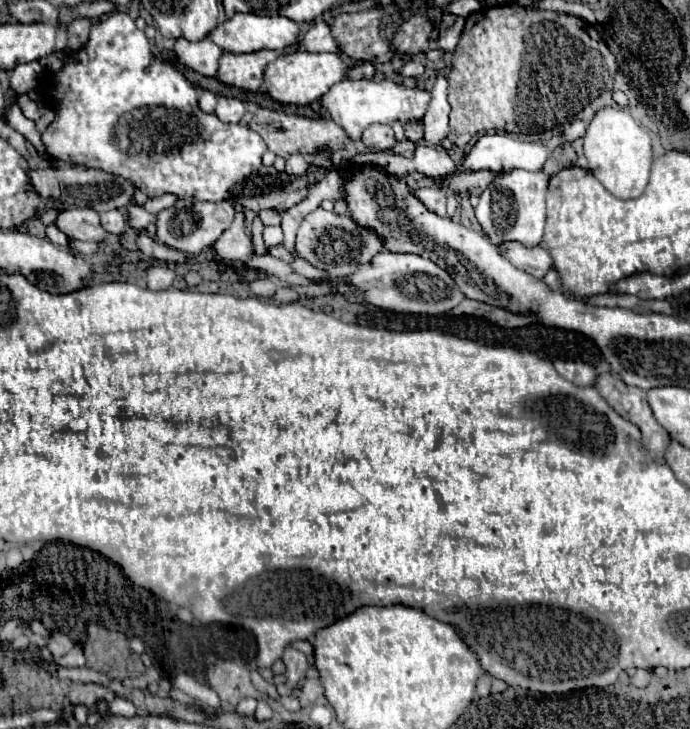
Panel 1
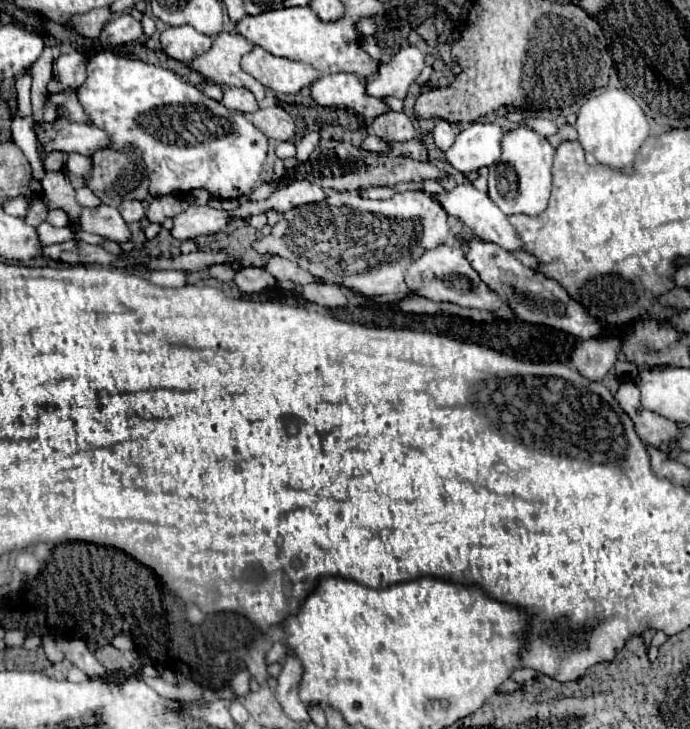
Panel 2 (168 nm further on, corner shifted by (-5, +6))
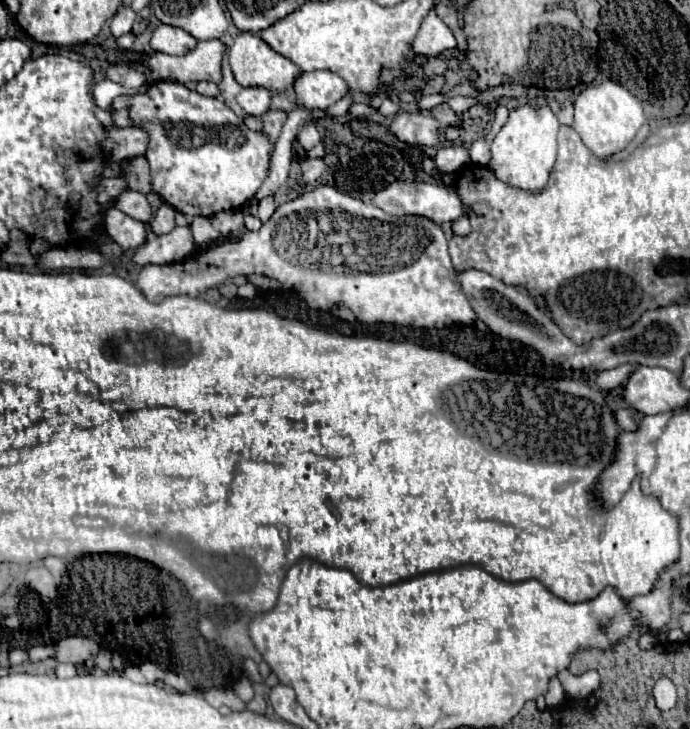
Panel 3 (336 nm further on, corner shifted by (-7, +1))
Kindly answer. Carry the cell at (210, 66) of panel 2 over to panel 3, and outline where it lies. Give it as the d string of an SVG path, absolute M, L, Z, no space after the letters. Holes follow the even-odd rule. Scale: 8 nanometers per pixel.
M220 38L200 42L190 54L168 56L154 52L144 58L144 64L150 68L154 80L176 80L176 82L200 82L208 80L214 84L222 82L222 58L226 46Z

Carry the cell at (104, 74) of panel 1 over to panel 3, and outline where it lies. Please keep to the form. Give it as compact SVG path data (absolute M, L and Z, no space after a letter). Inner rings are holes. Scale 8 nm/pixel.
M108 66L106 70L104 70L104 78L106 80L112 80L112 82L116 82L116 84L120 84L120 86L124 86L124 88L142 88L142 86L146 86L146 90L144 92L138 92L138 94L120 94L120 96L116 96L114 98L114 102L112 102L112 106L108 108L108 112L118 112L118 110L122 110L122 108L126 108L128 110L128 114L130 114L130 120L132 120L132 126L136 126L136 128L142 128L146 134L148 134L148 150L146 150L146 158L148 158L148 162L150 162L150 174L152 174L152 192L154 194L158 194L166 204L170 204L170 206L174 206L178 212L182 212L182 214L188 214L188 216L214 216L214 214L218 214L218 212L222 212L222 210L238 210L244 202L248 202L248 200L252 200L254 198L254 194L258 192L258 188L260 188L260 184L264 182L264 178L266 178L266 174L268 174L268 162L270 162L270 156L272 156L272 144L274 144L274 140L278 138L278 134L280 134L280 130L282 130L282 124L286 122L286 112L282 112L282 110L276 110L276 112L270 112L270 138L264 138L262 134L258 134L258 132L252 132L246 124L244 124L244 120L242 118L238 118L226 104L222 104L218 98L208 98L208 96L202 96L202 94L198 94L196 90L190 90L190 88L186 88L184 84L180 84L180 82L172 82L172 80L162 80L162 82L152 82L150 80L150 88L148 88L148 78L146 78L146 74L142 72L142 70L134 70L134 68L130 68L130 66Z

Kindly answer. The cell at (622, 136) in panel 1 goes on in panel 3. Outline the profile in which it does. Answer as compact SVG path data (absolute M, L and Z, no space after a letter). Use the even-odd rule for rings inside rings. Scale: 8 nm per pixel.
M606 80L602 84L589 84L574 102L572 128L580 134L584 146L598 158L608 158L628 148L642 124L646 124L646 116L640 100L612 80Z

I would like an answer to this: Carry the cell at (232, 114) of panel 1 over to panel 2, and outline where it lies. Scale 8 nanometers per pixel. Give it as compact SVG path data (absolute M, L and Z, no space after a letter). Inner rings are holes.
M228 87L228 89L224 89L224 101L222 103L228 109L240 111L240 113L254 113L256 109L260 109L254 93L248 91L248 89L242 89L242 87Z

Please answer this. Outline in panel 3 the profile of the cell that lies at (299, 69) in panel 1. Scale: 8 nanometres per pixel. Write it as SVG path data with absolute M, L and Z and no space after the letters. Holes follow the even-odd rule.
M244 32L238 38L234 38L230 50L228 50L228 62L234 72L234 78L242 86L262 86L272 92L284 92L288 86L294 84L294 80L300 76L300 68L294 66L288 58L276 54L268 44L264 44L262 38Z

